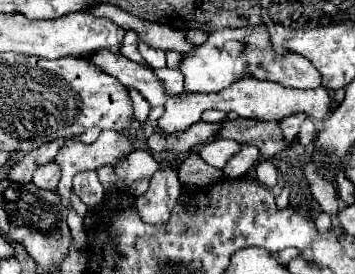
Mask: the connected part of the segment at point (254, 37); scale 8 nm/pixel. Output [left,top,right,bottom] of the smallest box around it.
[179,26,321,94]

